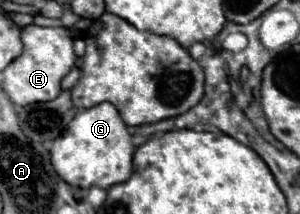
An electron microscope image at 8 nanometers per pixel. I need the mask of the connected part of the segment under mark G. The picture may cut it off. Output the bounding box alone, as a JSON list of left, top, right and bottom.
[50,102,134,188]

